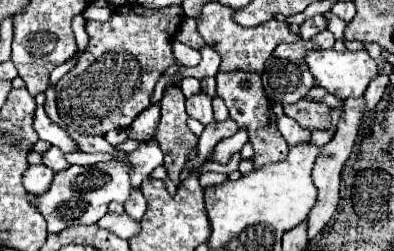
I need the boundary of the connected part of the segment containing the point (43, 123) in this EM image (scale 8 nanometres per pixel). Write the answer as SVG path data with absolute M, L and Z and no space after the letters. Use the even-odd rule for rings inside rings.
M37 107L37 111L35 111L33 129L37 131L37 135L39 135L41 141L47 141L47 143L59 147L63 153L73 153L73 151L77 151L73 139L71 139L55 121L51 121L51 119L45 115L45 109L43 109L43 107Z

